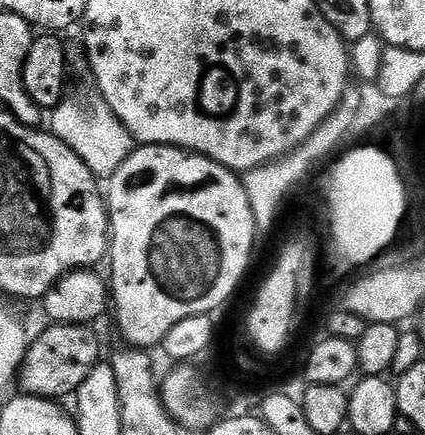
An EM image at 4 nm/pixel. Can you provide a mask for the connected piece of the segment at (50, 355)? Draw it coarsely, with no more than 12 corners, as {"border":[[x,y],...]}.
{"border":[[46,325],[19,386],[65,400],[102,361],[94,327]]}

